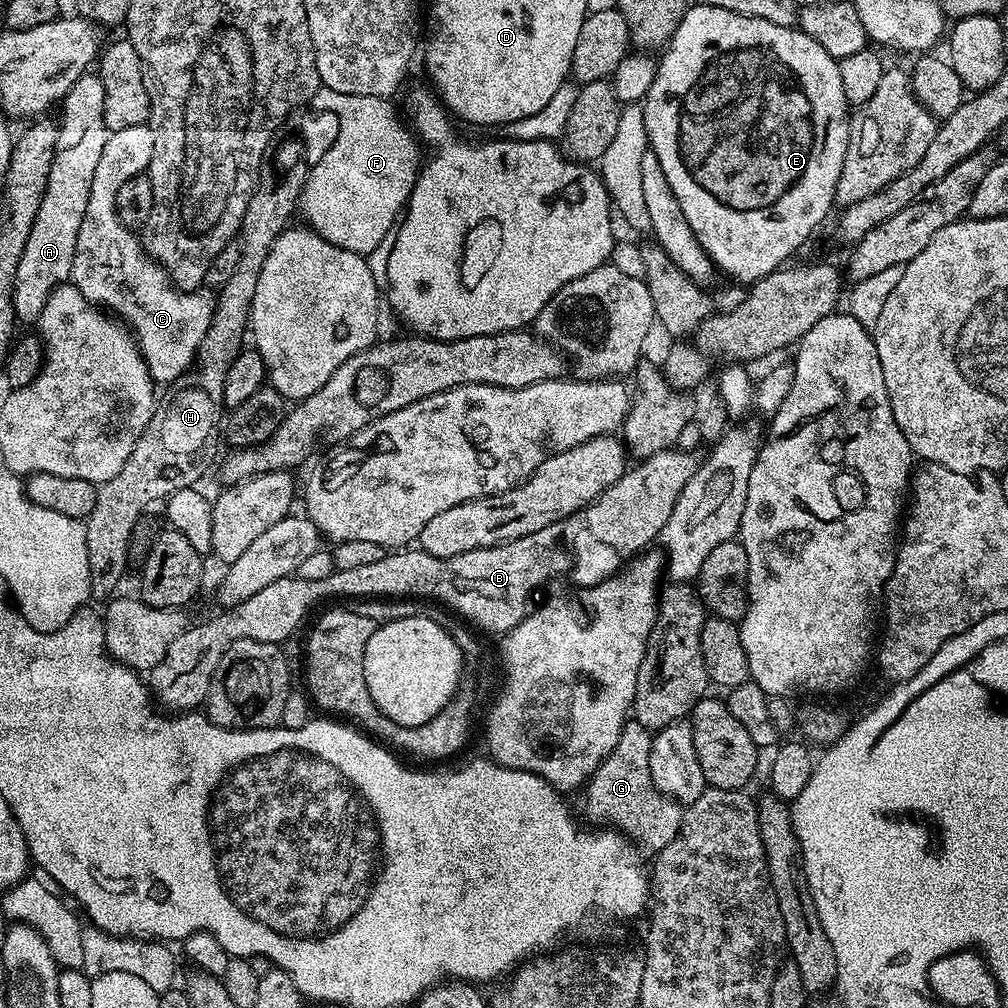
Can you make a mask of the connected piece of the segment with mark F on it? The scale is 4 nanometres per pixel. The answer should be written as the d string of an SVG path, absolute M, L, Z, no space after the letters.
M321 85L308 104L315 112L332 113L338 118L338 136L304 181L298 205L299 215L313 231L332 245L367 256L382 242L390 226L397 223L408 203L422 164L418 156L419 143L413 133L406 130L387 97L343 94Z

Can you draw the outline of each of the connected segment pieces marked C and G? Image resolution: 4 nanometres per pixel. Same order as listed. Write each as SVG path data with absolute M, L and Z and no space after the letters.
M78 262L72 267L70 280L89 304L107 310L127 325L136 338L136 345L153 381L157 385L172 386L195 365L196 352L200 349L202 338L206 338L206 330L210 330L216 302L204 290L181 292L170 283L163 271L155 271L148 272L144 264Z
M635 718L629 719L622 734L618 734L618 746L606 754L586 785L589 818L597 820L597 825L627 834L648 854L660 852L674 842L684 817L680 801L662 794L650 778L652 737L653 733L643 728Z

